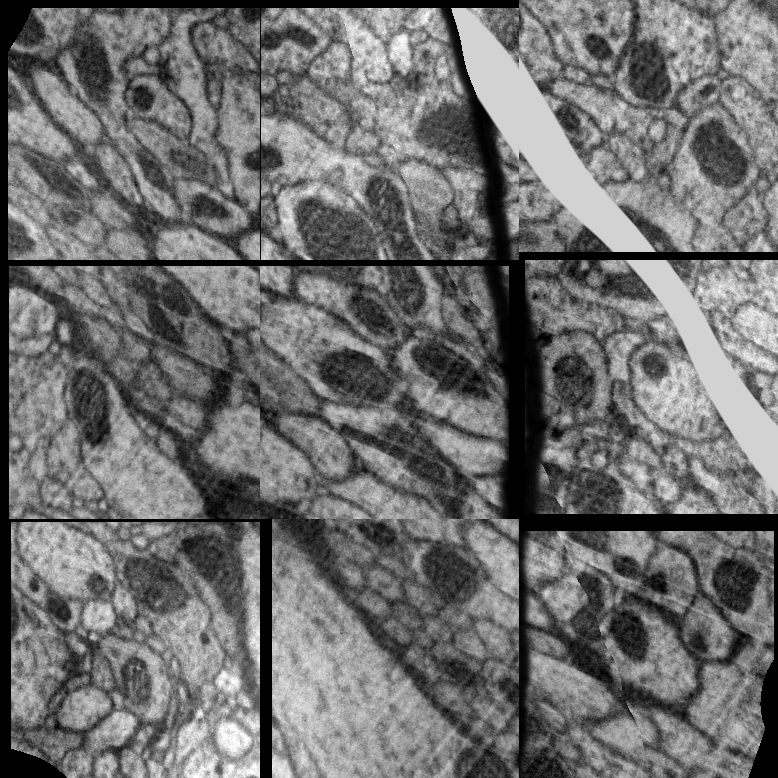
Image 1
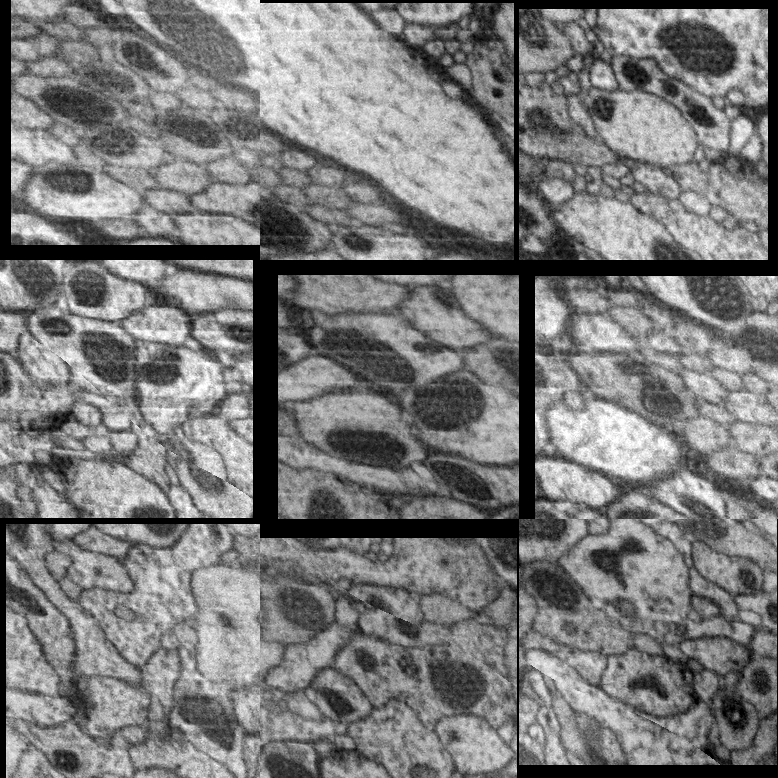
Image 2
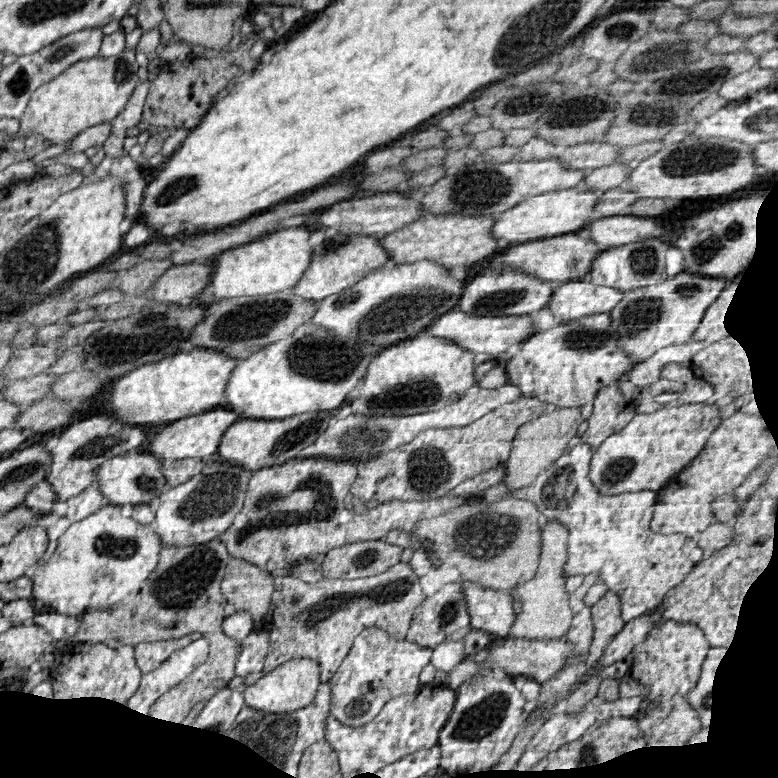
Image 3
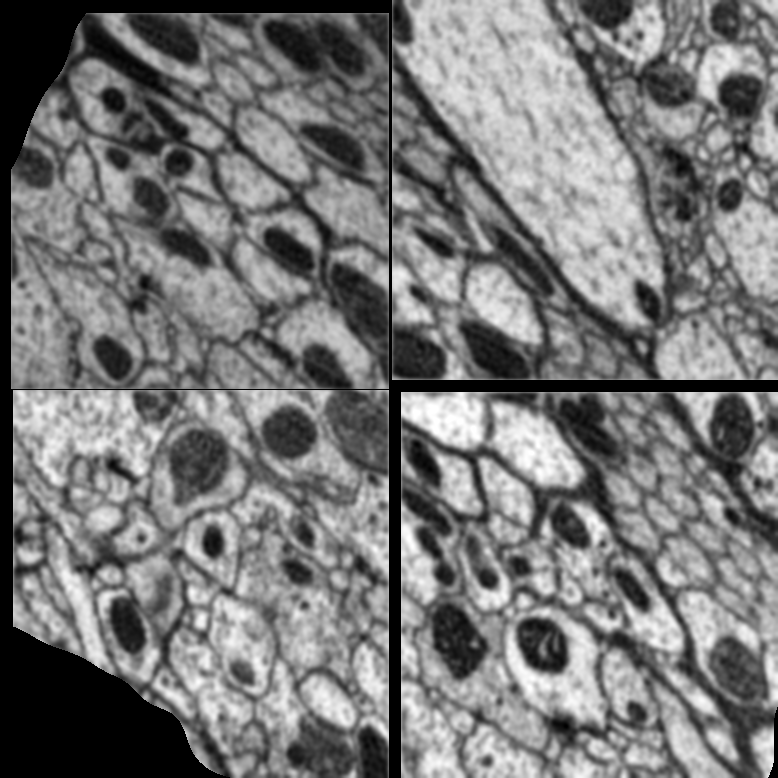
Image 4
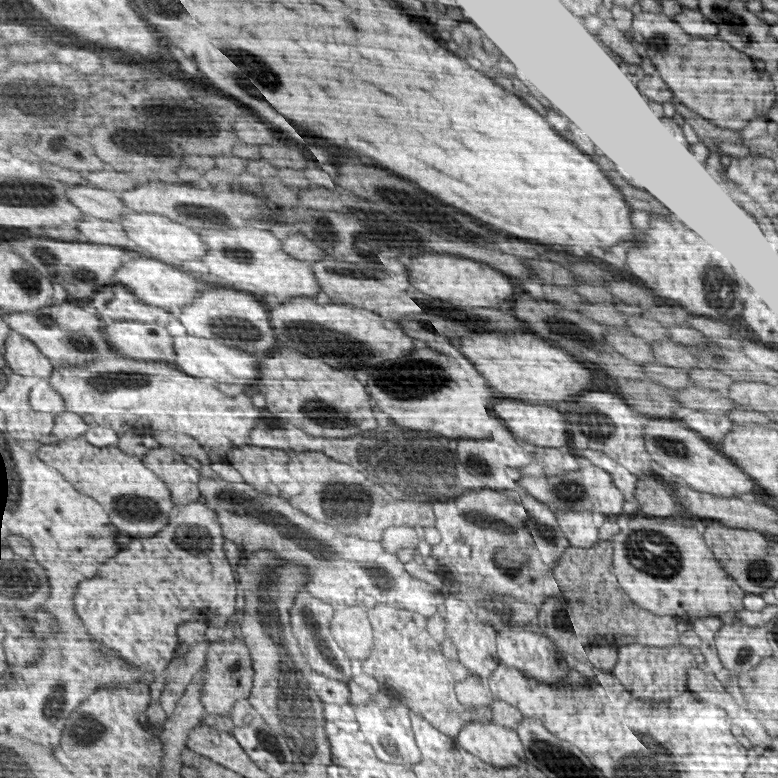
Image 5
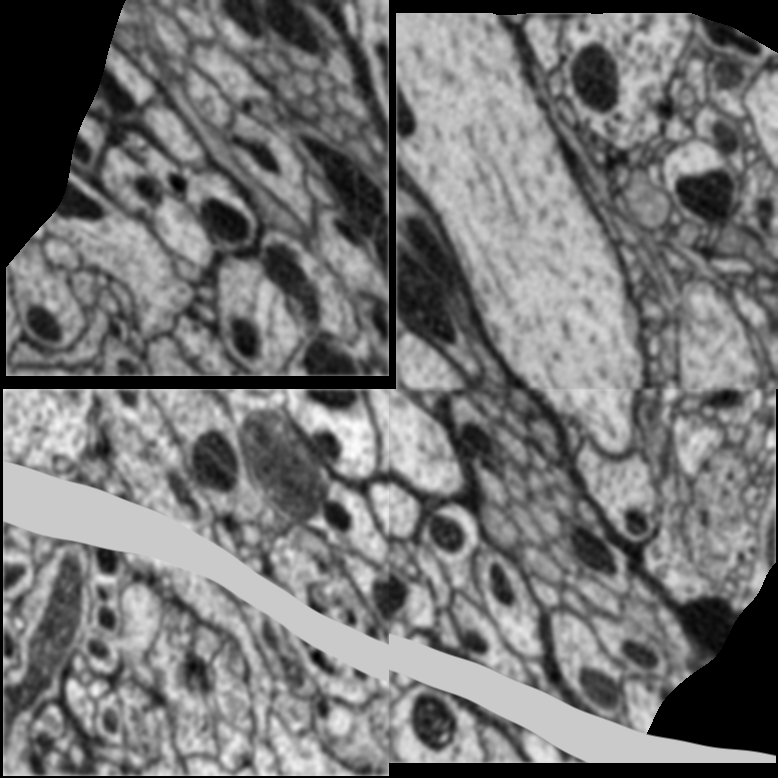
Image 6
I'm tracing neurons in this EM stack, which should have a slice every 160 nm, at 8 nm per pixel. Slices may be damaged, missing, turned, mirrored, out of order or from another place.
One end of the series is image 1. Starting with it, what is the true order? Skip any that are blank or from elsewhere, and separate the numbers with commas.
1, 2, 3, 4, 5, 6

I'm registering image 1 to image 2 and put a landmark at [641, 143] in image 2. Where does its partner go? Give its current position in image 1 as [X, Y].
[73, 538]

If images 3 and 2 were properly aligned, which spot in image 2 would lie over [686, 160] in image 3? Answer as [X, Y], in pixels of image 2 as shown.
[60, 180]

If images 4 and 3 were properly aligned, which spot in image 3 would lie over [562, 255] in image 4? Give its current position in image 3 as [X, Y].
[248, 202]

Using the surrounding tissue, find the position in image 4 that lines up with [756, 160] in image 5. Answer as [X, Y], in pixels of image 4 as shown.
[764, 344]

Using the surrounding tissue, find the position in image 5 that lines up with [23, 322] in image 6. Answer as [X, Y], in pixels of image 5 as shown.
[106, 521]

